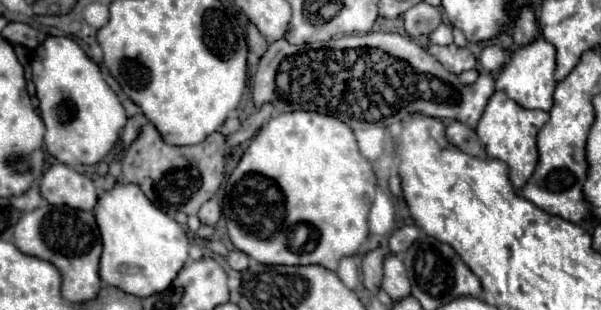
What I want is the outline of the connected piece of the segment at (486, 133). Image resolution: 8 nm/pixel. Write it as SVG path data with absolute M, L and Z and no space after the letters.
M496 90L476 126L476 134L480 142L486 146L486 154L510 166L510 180L516 186L516 190L522 190L522 186L528 182L528 178L536 170L536 164L538 164L536 134L546 124L546 120L548 120L548 112L524 110L514 100L510 100L504 92Z

